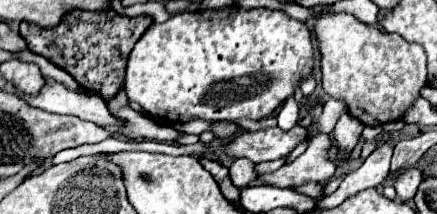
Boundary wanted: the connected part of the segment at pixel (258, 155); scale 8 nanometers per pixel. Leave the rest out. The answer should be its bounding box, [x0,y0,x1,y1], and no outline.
[225,125,305,163]

